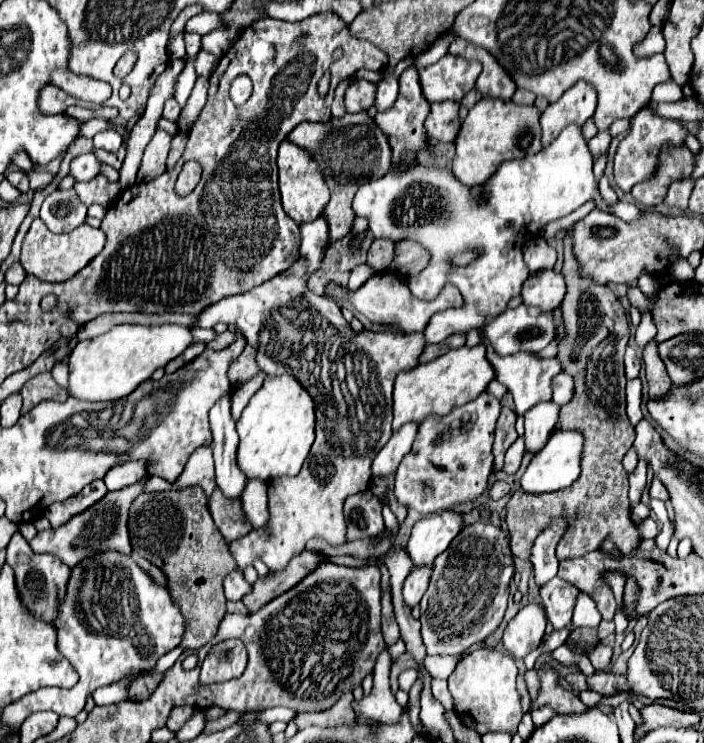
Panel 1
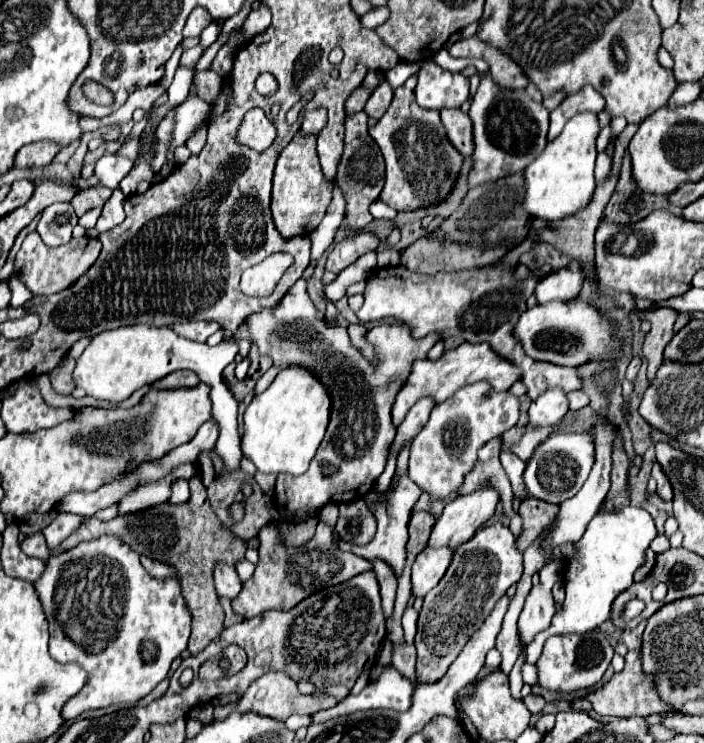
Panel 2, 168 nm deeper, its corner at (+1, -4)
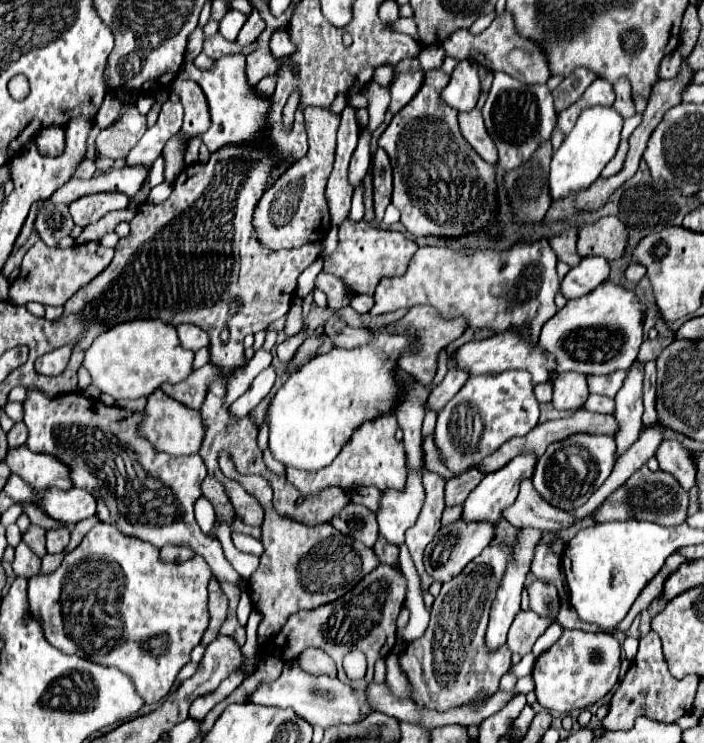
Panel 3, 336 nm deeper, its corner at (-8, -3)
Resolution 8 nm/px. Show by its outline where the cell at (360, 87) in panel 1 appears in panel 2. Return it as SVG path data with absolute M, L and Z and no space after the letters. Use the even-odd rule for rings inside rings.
M382 82L368 98L366 106L364 106L364 112L370 116L370 118L382 118L382 114L388 110L390 106L390 100L392 100L392 88L388 86L388 82Z

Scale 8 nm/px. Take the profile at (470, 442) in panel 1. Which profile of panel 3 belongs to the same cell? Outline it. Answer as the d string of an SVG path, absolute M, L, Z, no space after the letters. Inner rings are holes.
M501 371L497 375L469 377L465 387L439 411L435 427L435 443L445 465L461 475L483 457L497 451L513 437L527 435L539 421L539 401L533 393L531 375L527 371Z

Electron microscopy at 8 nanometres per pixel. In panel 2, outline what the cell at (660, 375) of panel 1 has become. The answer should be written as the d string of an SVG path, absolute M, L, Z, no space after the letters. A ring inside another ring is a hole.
M654 308L652 312L642 314L642 318L652 322L652 330L646 334L644 340L644 358L648 360L648 380L652 380L652 376L656 376L660 364L664 362L662 352L668 346L668 342L672 340L674 332L674 322L676 322L678 312L674 308Z

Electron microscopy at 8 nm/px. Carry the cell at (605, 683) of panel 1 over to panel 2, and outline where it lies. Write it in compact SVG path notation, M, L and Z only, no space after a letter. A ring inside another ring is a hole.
M628 652L626 654L626 664L622 672L616 672L602 688L590 692L586 696L592 702L592 708L602 714L602 716L620 716L620 718L630 718L630 716L648 716L648 714L658 714L670 710L656 694L652 678L642 674L640 668L640 654L638 652Z

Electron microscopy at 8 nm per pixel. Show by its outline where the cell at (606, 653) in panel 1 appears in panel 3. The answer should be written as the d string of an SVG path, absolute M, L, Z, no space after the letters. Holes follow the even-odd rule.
M565 629L559 641L535 661L531 675L539 705L547 711L569 713L573 709L585 709L603 699L619 679L619 651L619 641L613 635Z

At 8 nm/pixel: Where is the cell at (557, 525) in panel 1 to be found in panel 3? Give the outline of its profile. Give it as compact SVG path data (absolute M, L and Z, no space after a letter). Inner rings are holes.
M635 361L633 367L629 367L623 387L617 391L615 397L615 413L613 417L619 423L619 431L615 435L617 441L617 453L623 455L639 437L643 429L643 363Z

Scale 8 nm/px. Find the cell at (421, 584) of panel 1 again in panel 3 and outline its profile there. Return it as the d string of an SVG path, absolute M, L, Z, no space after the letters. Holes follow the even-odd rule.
M457 519L455 523L451 525L445 525L437 531L437 535L433 537L433 541L425 547L425 557L423 557L423 563L425 563L425 569L429 571L429 575L435 579L435 581L449 581L453 579L455 575L459 575L465 565L477 557L495 537L495 523L489 523L489 521L479 521L479 523L465 523L465 519Z

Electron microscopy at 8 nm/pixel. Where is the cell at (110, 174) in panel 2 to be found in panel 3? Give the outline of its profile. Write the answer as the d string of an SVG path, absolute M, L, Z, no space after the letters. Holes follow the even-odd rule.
M165 101L157 123L147 129L147 133L141 137L141 141L135 145L135 149L125 157L125 163L127 165L155 163L155 159L161 155L165 143L181 129L181 123L183 123L181 103Z

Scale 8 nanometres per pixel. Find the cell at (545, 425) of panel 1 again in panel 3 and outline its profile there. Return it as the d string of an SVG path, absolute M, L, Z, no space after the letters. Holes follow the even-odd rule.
M559 373L553 383L553 407L559 411L581 409L589 397L587 377L581 373Z

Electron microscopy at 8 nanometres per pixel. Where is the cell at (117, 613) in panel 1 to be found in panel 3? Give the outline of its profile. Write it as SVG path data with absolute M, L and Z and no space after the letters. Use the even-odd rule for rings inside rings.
M97 523L83 537L81 545L65 555L55 573L29 579L27 591L31 615L55 649L99 665L117 667L133 679L145 703L157 703L171 691L179 671L191 661L191 651L199 645L209 625L209 579L213 579L213 571L199 555L181 565L165 563L159 557L159 549L151 543L123 535L115 525Z

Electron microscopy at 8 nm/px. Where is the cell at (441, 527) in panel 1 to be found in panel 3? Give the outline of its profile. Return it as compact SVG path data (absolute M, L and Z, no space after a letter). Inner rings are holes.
M531 451L519 453L499 471L485 475L479 487L467 497L463 505L465 521L493 521L497 523L501 511L509 507L519 493L519 483L523 479L531 479L533 467L537 463L537 455Z

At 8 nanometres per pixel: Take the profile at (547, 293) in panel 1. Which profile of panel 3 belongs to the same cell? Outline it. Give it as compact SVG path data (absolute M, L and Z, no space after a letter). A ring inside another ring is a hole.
M583 257L561 281L561 293L567 299L577 299L591 293L609 277L609 261L603 257Z

